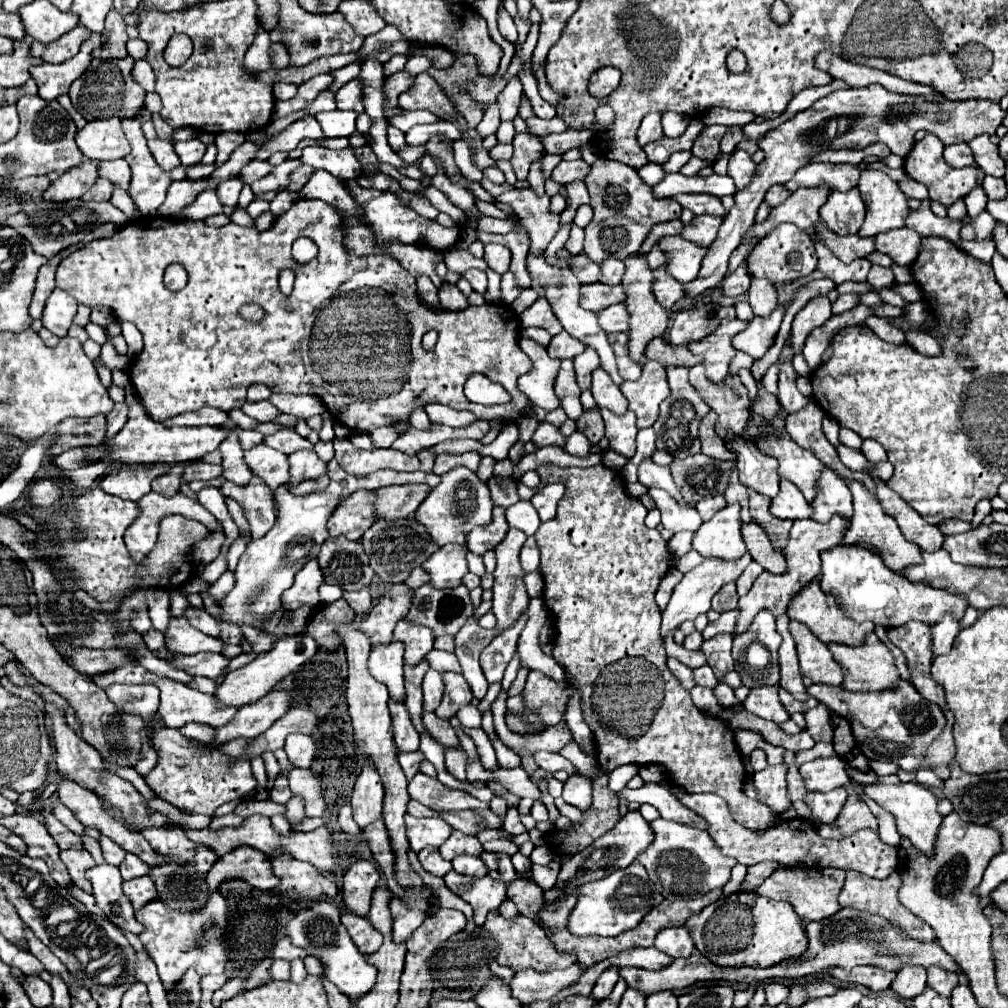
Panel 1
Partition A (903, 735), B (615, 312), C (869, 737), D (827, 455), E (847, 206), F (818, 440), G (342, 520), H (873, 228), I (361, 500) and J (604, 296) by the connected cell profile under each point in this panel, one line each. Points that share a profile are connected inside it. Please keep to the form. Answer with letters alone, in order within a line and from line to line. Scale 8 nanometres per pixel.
A C
B
D F
E
G I
H
J

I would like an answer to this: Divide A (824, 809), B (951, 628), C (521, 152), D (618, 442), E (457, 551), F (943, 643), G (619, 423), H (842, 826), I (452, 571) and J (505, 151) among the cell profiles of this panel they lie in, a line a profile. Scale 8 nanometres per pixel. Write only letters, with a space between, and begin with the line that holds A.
A
B F
C
D G
E I
H
J

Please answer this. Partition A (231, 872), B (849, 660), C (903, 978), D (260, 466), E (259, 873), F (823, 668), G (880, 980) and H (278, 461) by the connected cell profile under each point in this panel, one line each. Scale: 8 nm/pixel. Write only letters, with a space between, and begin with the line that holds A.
A E
B
C
D H
F
G

